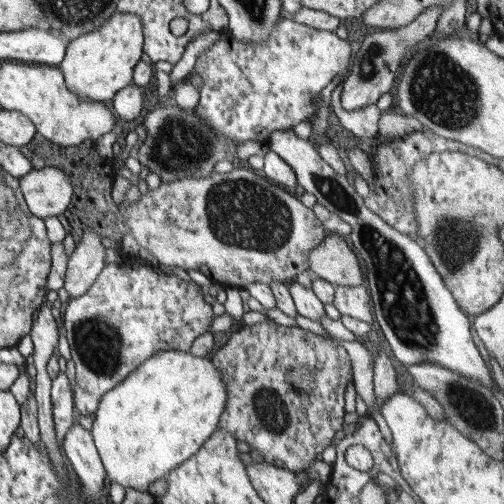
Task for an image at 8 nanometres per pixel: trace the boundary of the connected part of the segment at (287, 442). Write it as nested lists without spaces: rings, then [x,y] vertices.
[[[268,319],[264,323],[256,323],[255,325],[245,325],[240,331],[234,333],[227,343],[220,347],[215,354],[212,354],[210,360],[218,367],[220,374],[222,374],[222,382],[226,388],[226,409],[222,413],[220,421],[218,421],[220,428],[230,432],[236,440],[246,442],[254,450],[260,452],[264,457],[265,462],[280,469],[288,469],[292,472],[307,471],[312,462],[316,461],[318,454],[325,452],[330,443],[334,441],[336,433],[343,428],[344,425],[344,406],[345,406],[345,390],[348,382],[353,379],[353,366],[347,350],[336,340],[316,335],[312,331],[305,331],[301,327],[285,327],[278,325]]]

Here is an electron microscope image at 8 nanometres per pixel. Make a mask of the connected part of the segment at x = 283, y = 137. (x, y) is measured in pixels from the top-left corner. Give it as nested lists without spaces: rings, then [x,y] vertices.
[[[293,128],[277,130],[270,135],[269,144],[270,150],[281,156],[294,170],[297,184],[308,194],[314,194],[318,204],[352,227],[346,239],[364,268],[373,313],[394,356],[404,366],[420,363],[442,365],[444,369],[474,380],[492,392],[491,372],[470,333],[471,317],[458,306],[419,240],[401,233],[372,212],[356,192],[355,186],[346,177],[336,175],[310,140],[298,137]]]

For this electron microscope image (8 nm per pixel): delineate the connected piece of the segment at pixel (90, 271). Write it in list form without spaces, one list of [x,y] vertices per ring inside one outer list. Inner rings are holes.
[[[85,230],[69,257],[63,287],[71,299],[86,294],[105,267],[107,248],[102,238],[97,230]]]

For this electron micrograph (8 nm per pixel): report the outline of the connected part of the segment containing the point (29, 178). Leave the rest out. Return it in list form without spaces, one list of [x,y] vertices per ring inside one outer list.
[[[58,168],[32,170],[18,180],[28,208],[42,220],[62,214],[74,194],[70,178]]]

